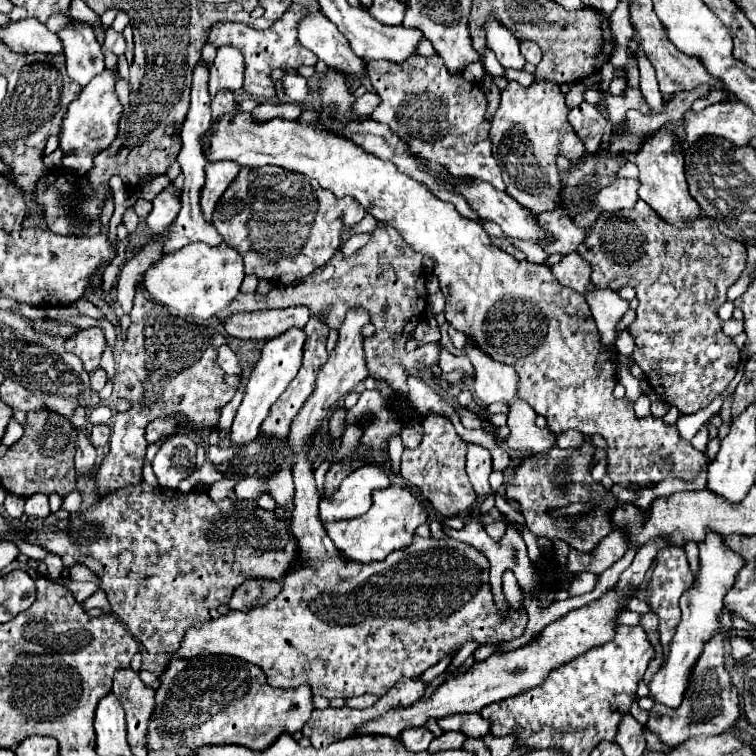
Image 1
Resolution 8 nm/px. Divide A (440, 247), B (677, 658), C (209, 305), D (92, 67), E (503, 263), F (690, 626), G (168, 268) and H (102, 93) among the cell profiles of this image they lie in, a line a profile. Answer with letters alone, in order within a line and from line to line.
A E
B F
C G
D
H

